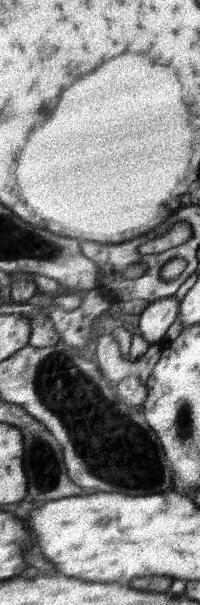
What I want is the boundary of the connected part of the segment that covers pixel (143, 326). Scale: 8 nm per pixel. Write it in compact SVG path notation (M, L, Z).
M173 295L149 304L140 315L139 329L148 345L165 342L165 333L179 315L178 299Z

